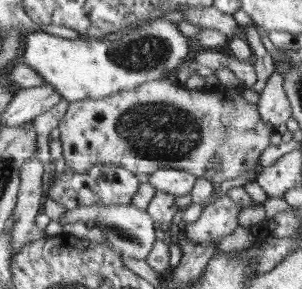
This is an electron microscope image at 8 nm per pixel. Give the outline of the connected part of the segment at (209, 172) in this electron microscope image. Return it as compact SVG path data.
M171 79L151 80L133 90L99 100L72 102L60 122L60 138L65 164L76 172L88 172L95 164L125 164L124 168L135 173L141 180L159 170L178 169L188 171L209 183L219 183L224 187L242 182L246 174L257 167L263 151L271 146L271 136L276 127L263 120L259 104L251 104L237 88L227 88L218 84L214 88L201 91L188 90Z

